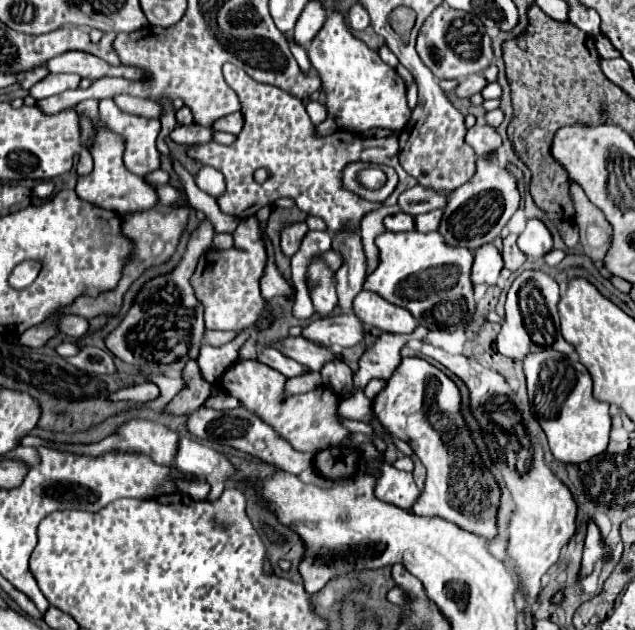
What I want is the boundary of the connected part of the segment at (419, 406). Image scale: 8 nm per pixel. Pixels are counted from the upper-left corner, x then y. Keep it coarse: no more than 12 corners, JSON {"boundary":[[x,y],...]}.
{"boundary":[[402,359],[374,397],[384,431],[426,453],[412,511],[492,539],[500,491],[454,381]]}

